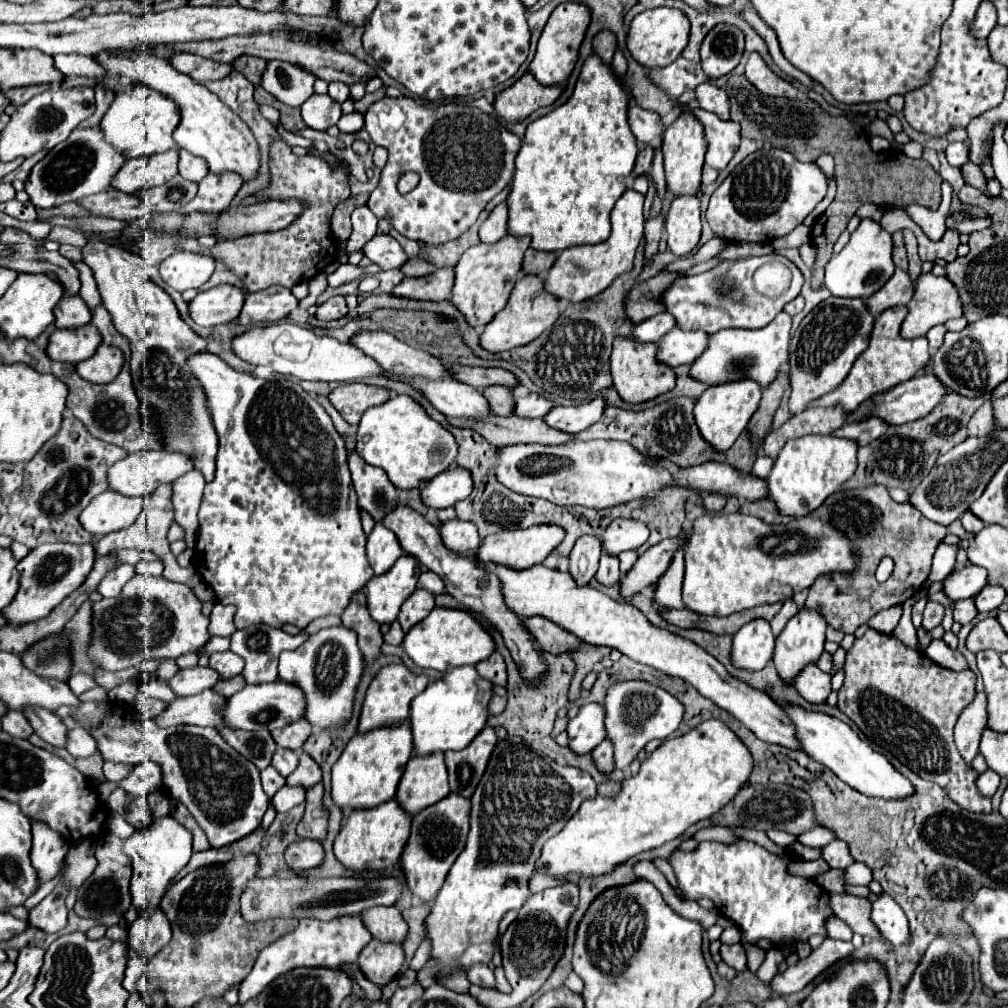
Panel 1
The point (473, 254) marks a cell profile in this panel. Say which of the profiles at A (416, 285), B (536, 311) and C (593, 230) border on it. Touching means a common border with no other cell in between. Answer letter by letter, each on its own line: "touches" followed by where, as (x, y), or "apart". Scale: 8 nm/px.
A: touches (452, 283)
B: touches (503, 306)
C: touches (522, 236)

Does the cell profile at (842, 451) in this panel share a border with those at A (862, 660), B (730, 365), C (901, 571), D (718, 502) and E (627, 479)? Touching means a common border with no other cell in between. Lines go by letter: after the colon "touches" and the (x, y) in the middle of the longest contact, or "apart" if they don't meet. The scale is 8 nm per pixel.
A: apart
B: apart
C: touches (826, 499)
D: apart
E: touches (766, 488)

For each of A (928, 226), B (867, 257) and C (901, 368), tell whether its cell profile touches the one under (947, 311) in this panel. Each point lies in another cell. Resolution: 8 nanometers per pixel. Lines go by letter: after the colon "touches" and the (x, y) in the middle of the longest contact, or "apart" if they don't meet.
A: apart
B: apart
C: touches (902, 323)

